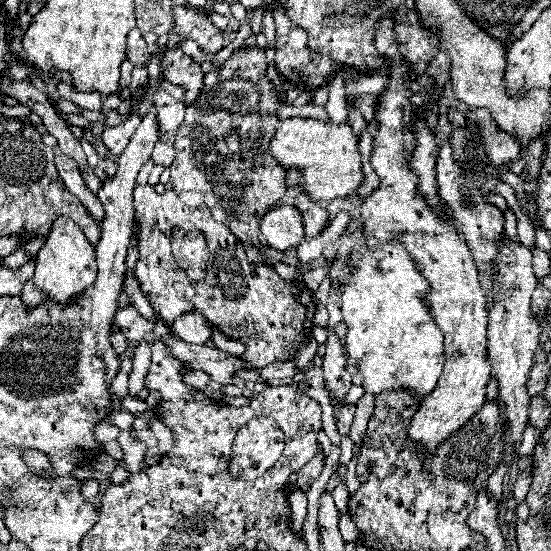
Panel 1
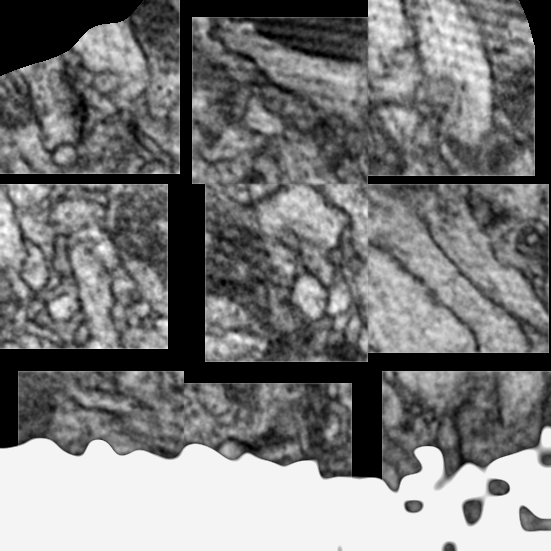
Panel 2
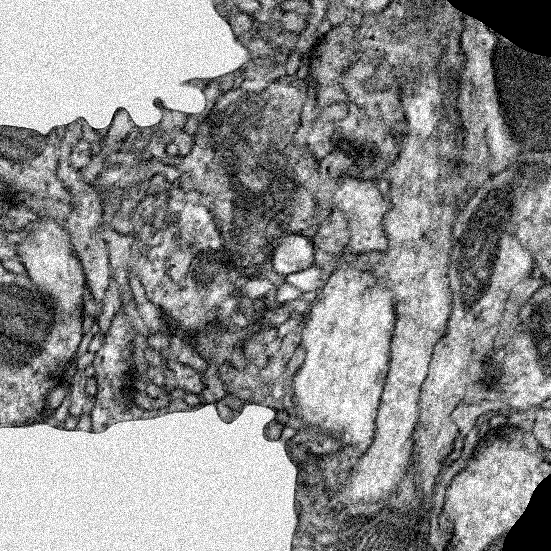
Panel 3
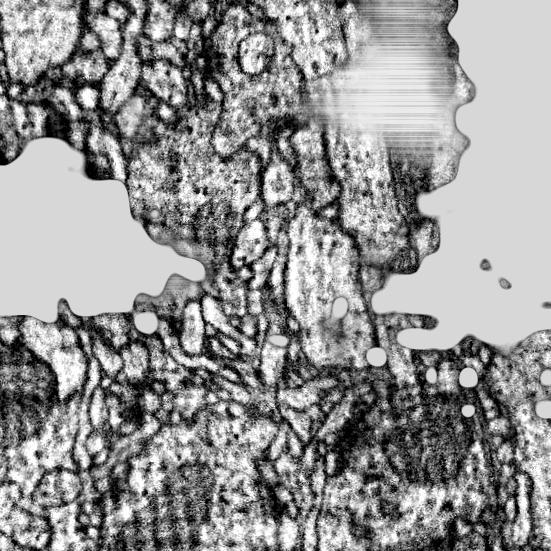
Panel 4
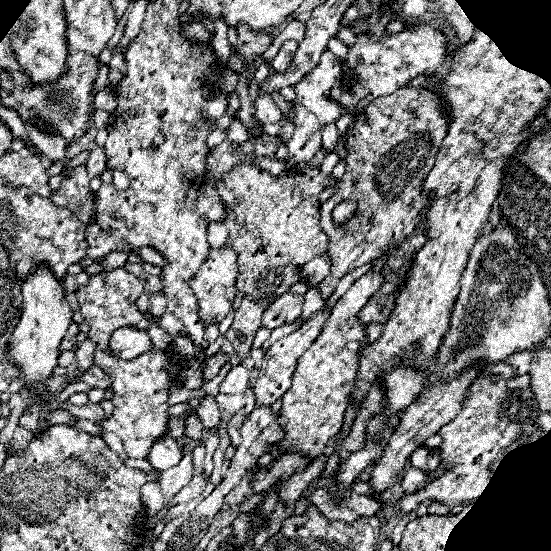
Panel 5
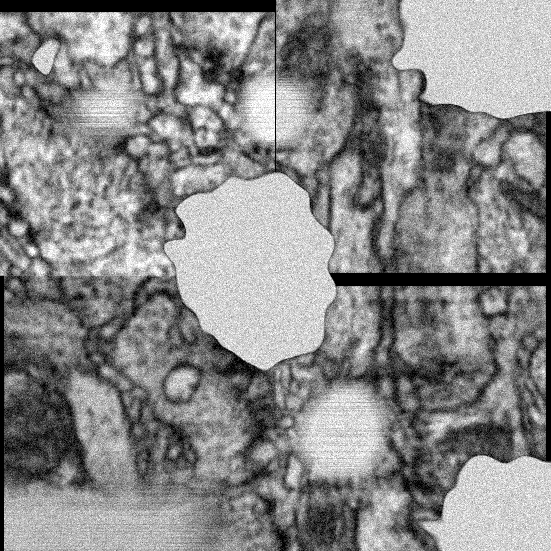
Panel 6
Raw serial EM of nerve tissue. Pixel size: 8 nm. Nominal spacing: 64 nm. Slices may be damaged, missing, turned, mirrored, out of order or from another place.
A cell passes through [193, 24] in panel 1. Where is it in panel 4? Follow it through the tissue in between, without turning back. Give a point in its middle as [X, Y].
[163, 79]

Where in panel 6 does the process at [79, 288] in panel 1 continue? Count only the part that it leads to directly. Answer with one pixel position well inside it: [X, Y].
[108, 454]

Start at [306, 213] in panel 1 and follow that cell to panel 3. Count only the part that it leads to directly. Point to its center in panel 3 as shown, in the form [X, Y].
[330, 240]

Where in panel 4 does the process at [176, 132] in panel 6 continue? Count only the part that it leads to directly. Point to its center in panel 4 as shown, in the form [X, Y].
[132, 115]

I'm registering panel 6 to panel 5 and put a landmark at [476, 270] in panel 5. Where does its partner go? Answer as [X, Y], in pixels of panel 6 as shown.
[429, 112]

